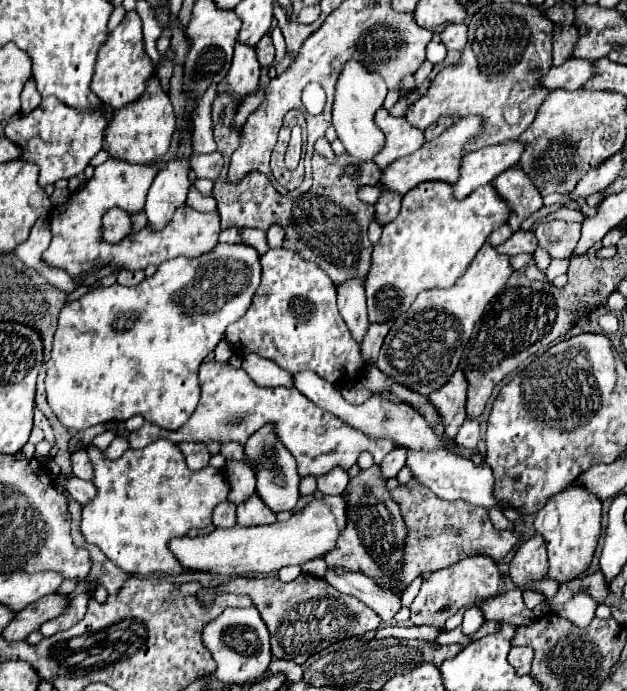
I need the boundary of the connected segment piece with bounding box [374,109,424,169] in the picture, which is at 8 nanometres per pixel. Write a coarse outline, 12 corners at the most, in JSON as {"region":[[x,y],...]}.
{"region":[[380,109],[374,121],[386,147],[374,157],[380,169],[424,145],[424,131]]}

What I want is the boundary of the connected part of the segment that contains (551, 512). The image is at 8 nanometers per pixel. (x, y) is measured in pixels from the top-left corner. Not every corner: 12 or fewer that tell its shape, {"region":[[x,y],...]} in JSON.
{"region":[[580,483],[548,499],[534,527],[550,579],[590,565],[602,502]]}

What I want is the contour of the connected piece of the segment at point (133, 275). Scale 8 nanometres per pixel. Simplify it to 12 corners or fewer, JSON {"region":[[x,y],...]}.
{"region":[[118,271],[120,285],[138,285],[144,271]]}

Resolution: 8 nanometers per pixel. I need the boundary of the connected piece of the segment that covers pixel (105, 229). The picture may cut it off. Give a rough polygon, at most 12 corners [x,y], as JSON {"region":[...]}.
{"region":[[118,207],[102,219],[102,239],[118,243],[130,233],[130,215]]}

